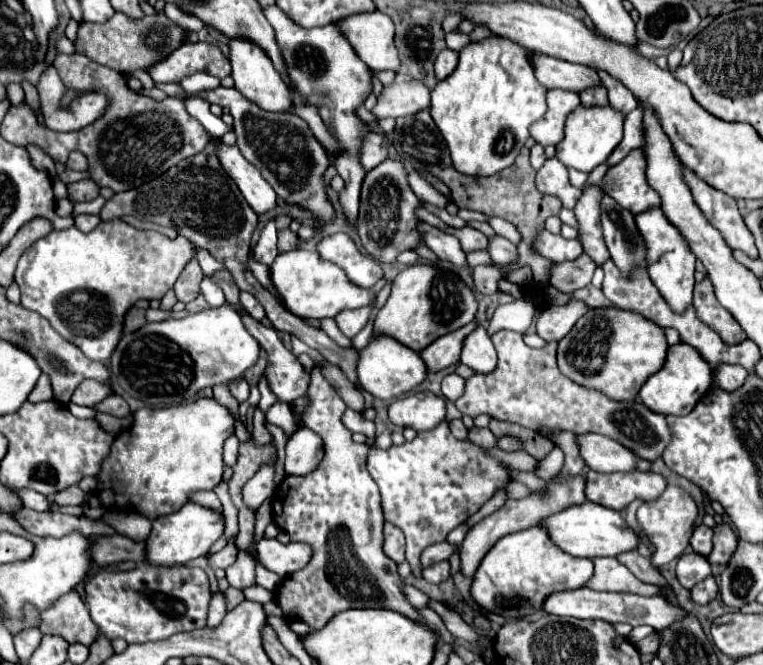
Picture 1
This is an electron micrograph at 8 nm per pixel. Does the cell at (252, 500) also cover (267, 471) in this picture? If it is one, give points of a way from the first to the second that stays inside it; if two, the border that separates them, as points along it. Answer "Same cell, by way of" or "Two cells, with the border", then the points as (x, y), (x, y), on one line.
Same cell, by way of (254, 490)

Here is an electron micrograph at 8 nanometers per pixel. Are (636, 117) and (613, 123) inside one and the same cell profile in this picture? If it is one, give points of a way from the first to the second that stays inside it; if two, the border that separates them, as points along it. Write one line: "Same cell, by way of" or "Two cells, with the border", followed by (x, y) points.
Two cells, with the border (607, 163), (609, 156), (612, 156), (615, 148), (623, 139), (623, 124), (626, 115)

